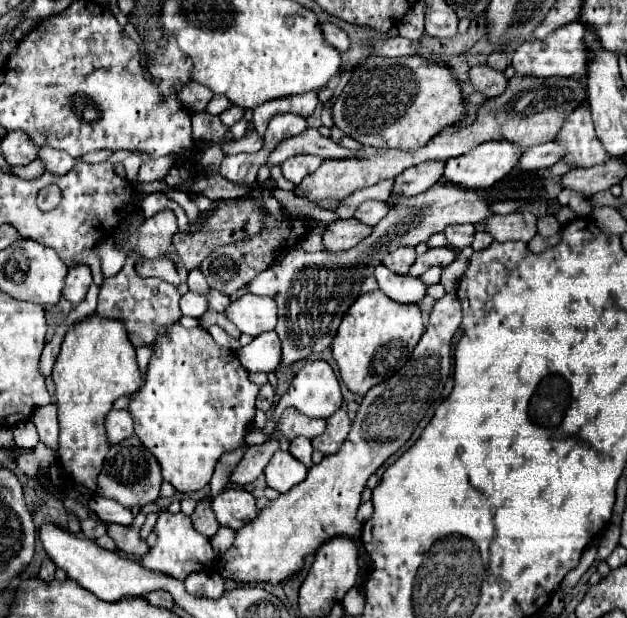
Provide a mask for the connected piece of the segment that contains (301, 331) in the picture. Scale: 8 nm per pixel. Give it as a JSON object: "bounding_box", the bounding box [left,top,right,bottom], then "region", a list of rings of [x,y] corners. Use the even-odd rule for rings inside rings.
{"bounding_box":[247,182,493,364],"region":[[[437,182],[435,186],[431,186],[429,190],[425,190],[423,194],[417,196],[391,196],[387,200],[387,204],[391,206],[389,214],[375,226],[373,234],[367,236],[361,244],[357,244],[355,248],[337,252],[337,254],[329,254],[329,252],[315,252],[309,254],[303,248],[291,248],[285,250],[271,268],[267,268],[265,272],[261,272],[257,278],[253,278],[253,282],[249,282],[247,290],[251,294],[259,294],[259,296],[273,296],[277,306],[279,306],[279,322],[275,332],[279,334],[281,342],[283,342],[283,364],[293,364],[297,360],[309,358],[311,354],[319,354],[323,352],[327,346],[331,346],[337,328],[341,324],[341,318],[345,316],[345,312],[349,310],[349,306],[357,300],[357,296],[361,294],[361,284],[367,276],[373,274],[373,270],[381,264],[381,260],[385,258],[385,254],[401,248],[401,246],[411,246],[415,248],[417,244],[427,242],[433,234],[443,232],[447,226],[451,224],[483,224],[489,216],[493,216],[491,206],[493,200],[485,194],[485,192],[473,192],[473,190],[461,190],[459,186],[453,186],[451,182]]]}

